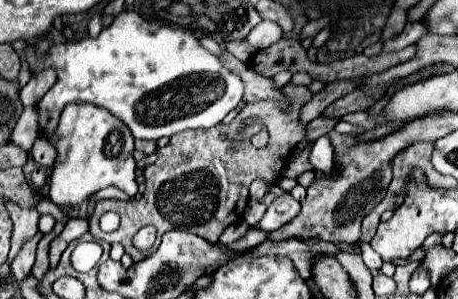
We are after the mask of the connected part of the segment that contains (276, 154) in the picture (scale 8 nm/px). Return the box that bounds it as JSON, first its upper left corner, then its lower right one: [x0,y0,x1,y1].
[89,84,311,262]

